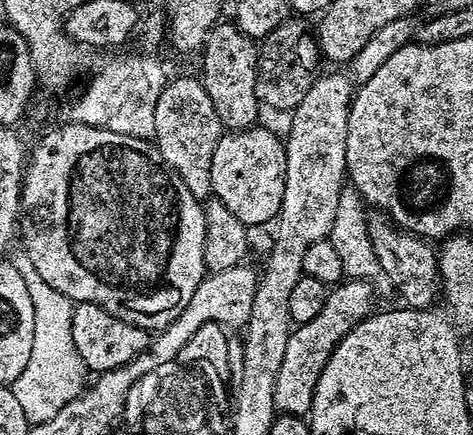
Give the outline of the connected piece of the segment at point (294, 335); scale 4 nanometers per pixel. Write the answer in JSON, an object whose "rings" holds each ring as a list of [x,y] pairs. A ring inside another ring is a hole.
{"rings":[[[347,279],[335,285],[327,293],[325,305],[314,319],[305,324],[297,324],[286,342],[286,355],[282,357],[282,367],[278,370],[278,382],[274,382],[274,406],[277,413],[286,416],[307,417],[312,410],[314,390],[318,378],[330,358],[330,354],[350,334],[354,326],[373,315],[372,296],[374,288],[369,281]]]}

